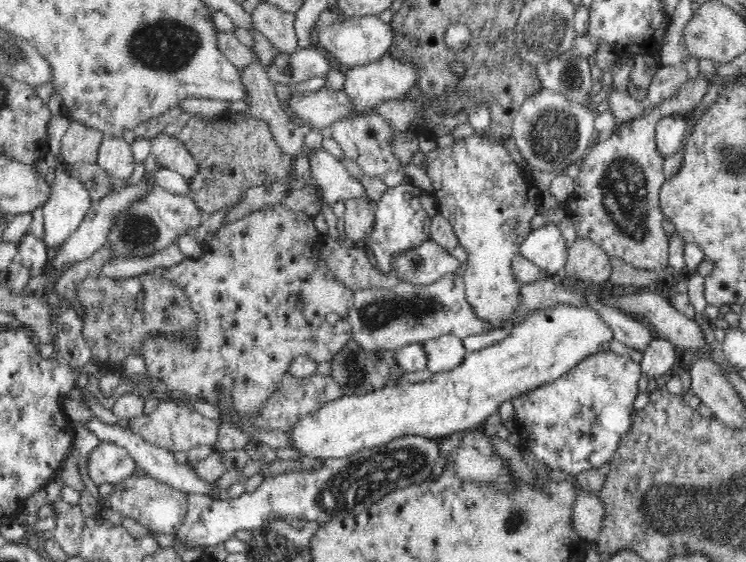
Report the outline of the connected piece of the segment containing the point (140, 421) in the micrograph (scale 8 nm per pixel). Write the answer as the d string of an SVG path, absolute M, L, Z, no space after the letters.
M174 401L158 403L157 409L151 414L142 413L141 416L132 417L124 425L132 430L133 434L140 435L146 442L172 453L186 453L186 451L202 445L215 446L217 442L216 422L194 411L190 406L179 405Z

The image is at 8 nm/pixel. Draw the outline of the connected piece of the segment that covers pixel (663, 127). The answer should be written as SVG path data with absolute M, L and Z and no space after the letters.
M684 116L663 117L656 126L656 144L663 158L676 154L682 148L686 138L686 120Z

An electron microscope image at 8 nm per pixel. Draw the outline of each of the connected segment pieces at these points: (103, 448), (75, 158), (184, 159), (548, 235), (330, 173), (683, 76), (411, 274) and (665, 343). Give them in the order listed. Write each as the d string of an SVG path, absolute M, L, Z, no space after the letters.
M100 442L88 456L86 470L95 485L116 485L125 478L134 476L138 464L130 454L118 444Z
M72 121L68 124L61 140L61 153L67 166L76 163L94 164L97 162L102 132L84 123Z
M158 134L150 138L150 148L155 160L163 168L173 170L182 176L192 176L197 169L196 162L188 149L177 138L167 134Z
M550 221L548 226L532 230L520 245L518 253L528 257L546 274L558 277L558 270L566 264L568 247L558 226Z
M323 147L314 150L309 155L311 176L323 190L325 204L333 206L335 202L348 199L364 199L370 205L375 205L366 195L364 186L353 178L348 169L338 159L330 155Z
M684 65L661 66L658 72L653 74L652 84L646 92L647 109L653 108L666 98L672 98L678 92L678 88L688 79L688 71Z
M428 238L420 246L408 248L402 254L394 254L390 263L392 263L392 270L387 273L388 275L398 276L403 278L404 281L415 285L428 285L446 274L457 273L461 262L450 254L449 249Z
M655 336L643 355L640 364L642 373L649 378L658 378L665 373L671 373L680 353L672 342Z

